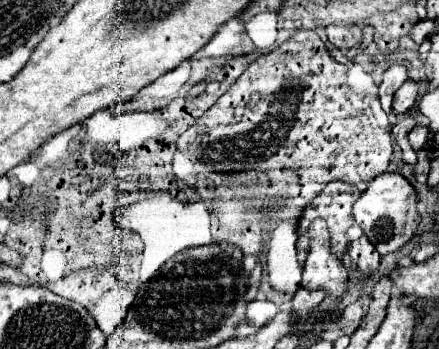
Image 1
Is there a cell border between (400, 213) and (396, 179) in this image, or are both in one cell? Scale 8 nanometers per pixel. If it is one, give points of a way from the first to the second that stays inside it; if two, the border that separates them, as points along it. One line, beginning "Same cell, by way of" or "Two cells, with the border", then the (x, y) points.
Same cell, by way of (398, 190)

